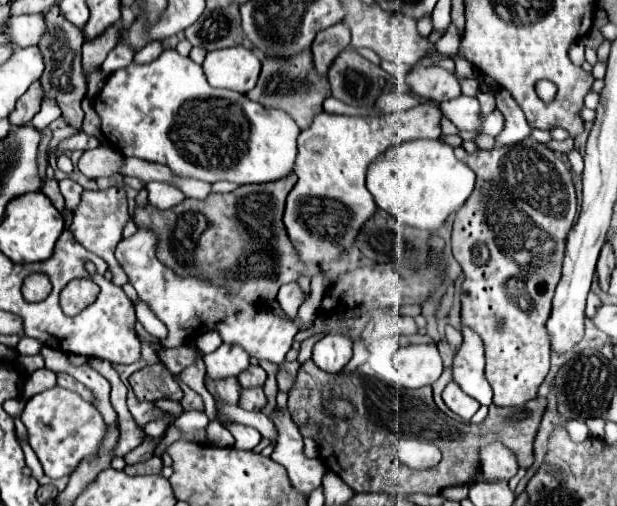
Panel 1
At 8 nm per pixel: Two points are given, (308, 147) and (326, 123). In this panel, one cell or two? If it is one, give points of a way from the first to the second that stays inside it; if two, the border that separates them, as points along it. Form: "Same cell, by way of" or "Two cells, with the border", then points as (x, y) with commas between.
Same cell, by way of (327, 142)

